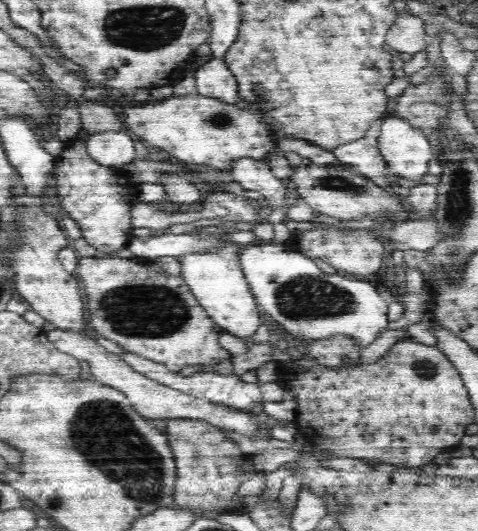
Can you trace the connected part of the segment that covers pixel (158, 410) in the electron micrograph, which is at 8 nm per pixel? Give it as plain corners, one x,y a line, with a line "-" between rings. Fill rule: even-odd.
56,328
46,332
46,336
60,352
69,354
76,358
76,360
88,362
92,378
96,382
123,392
130,399
132,406
143,417
149,419
198,419
212,425
215,424
217,427
224,428
224,430
233,430
238,434
242,434
242,436
261,438
258,433
258,426
256,425
258,417
255,417
250,412
219,405
218,403
206,400
206,398
190,396
190,394
159,384
156,380
151,380
144,376
144,374
136,372
136,370
124,362
122,357
106,351
104,347
90,339
84,332
70,332
69,330

